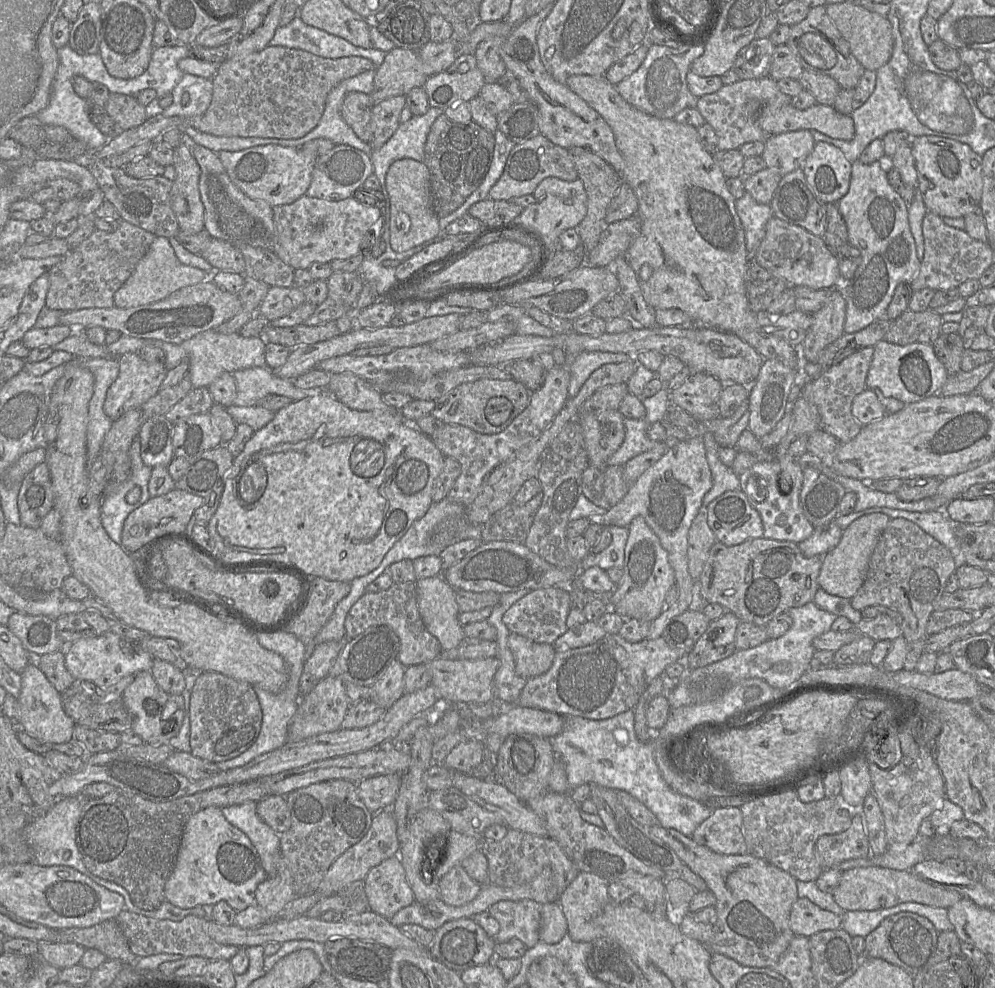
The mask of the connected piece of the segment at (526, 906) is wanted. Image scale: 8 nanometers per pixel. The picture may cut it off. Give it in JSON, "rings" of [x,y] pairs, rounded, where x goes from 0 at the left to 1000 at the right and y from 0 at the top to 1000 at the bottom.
{"rings":[[[536,911],[503,912],[489,923],[499,931],[503,941],[495,949],[507,954],[515,949],[522,950],[531,960],[542,952],[544,937],[544,915]]]}

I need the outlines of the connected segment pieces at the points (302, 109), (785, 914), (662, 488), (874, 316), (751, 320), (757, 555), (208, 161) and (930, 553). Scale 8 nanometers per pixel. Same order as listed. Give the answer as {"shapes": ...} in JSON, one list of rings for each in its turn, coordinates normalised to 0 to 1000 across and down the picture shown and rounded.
{"shapes":[[[[268,46],[265,50],[254,53],[243,60],[226,61],[219,66],[218,73],[213,79],[214,95],[212,104],[203,116],[193,118],[164,118],[161,113],[151,111],[149,120],[142,127],[121,133],[111,139],[109,144],[95,153],[95,159],[105,161],[120,157],[132,149],[151,142],[156,143],[170,130],[195,129],[200,133],[216,138],[262,139],[297,141],[307,138],[315,132],[326,114],[331,93],[344,81],[356,78],[370,71],[376,71],[377,65],[366,58],[351,57],[339,60],[325,59],[303,50],[285,47]]],[[[658,835],[652,837],[652,842],[672,855],[718,905],[721,932],[717,936],[717,947],[710,956],[714,964],[726,966],[747,978],[777,979],[799,947],[793,928],[797,914],[803,909],[801,890],[770,870],[751,863],[720,863],[675,838]]],[[[707,441],[681,446],[641,486],[635,490],[626,505],[597,528],[605,532],[631,534],[635,526],[644,522],[662,545],[671,561],[671,568],[677,578],[681,605],[654,630],[651,647],[665,644],[673,629],[690,617],[695,607],[696,586],[691,578],[691,538],[694,530],[706,515],[707,504],[717,491],[715,477],[711,468]]],[[[895,160],[876,166],[867,166],[863,161],[860,162],[856,165],[853,192],[841,204],[841,210],[851,230],[852,246],[860,250],[865,256],[865,265],[857,281],[853,284],[846,284],[844,287],[845,298],[850,306],[848,326],[848,337],[850,338],[862,336],[889,320],[903,287],[915,287],[925,271],[920,243],[913,225],[913,207],[896,190],[891,181],[892,172],[896,168]]],[[[574,76],[570,79],[569,86],[573,91],[583,97],[594,109],[600,112],[613,128],[617,136],[619,149],[626,160],[627,171],[623,178],[625,183],[629,184],[635,190],[640,199],[641,213],[639,218],[643,224],[643,234],[629,254],[628,260],[639,277],[648,305],[659,314],[675,312],[683,313],[696,324],[696,327],[741,339],[744,343],[759,352],[769,364],[777,363],[784,365],[792,372],[801,376],[803,382],[807,384],[807,390],[809,390],[811,387],[808,386],[808,361],[806,361],[803,356],[790,345],[779,340],[767,338],[762,328],[762,318],[753,312],[748,285],[748,278],[752,268],[750,243],[748,232],[739,212],[740,201],[732,193],[730,179],[727,177],[723,168],[718,164],[716,157],[706,149],[701,130],[694,127],[682,126],[677,120],[662,120],[641,111],[625,99],[619,91],[619,87],[614,85],[607,76]]],[[[760,545],[739,553],[720,548],[713,558],[703,586],[709,610],[724,611],[744,630],[770,633],[795,615],[816,609],[821,599],[826,564],[809,564],[802,551]]],[[[192,146],[193,155],[201,169],[200,193],[206,211],[206,235],[212,240],[235,249],[243,246],[275,254],[279,238],[274,223],[274,210],[265,203],[250,200],[231,182],[217,154]]],[[[909,524],[895,525],[874,564],[869,587],[854,606],[862,618],[875,613],[899,617],[907,623],[907,644],[912,651],[908,677],[918,680],[933,647],[931,633],[950,600],[953,586],[961,578],[955,558],[923,531]]]]}

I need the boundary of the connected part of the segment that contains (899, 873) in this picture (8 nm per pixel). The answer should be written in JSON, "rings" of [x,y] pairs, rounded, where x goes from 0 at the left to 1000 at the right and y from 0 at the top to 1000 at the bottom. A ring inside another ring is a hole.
{"rings":[[[873,877],[856,879],[847,883],[844,894],[837,904],[837,909],[848,922],[877,922],[895,919],[910,913],[953,920],[965,912],[968,907],[961,902],[938,897],[915,881]]]}

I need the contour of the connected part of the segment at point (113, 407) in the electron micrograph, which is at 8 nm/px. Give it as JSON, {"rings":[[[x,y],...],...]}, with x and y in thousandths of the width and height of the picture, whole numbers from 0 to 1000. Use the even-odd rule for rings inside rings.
{"rings":[[[126,357],[119,366],[119,382],[110,392],[104,411],[113,426],[156,401],[169,376],[165,367],[148,366],[138,357]]]}

